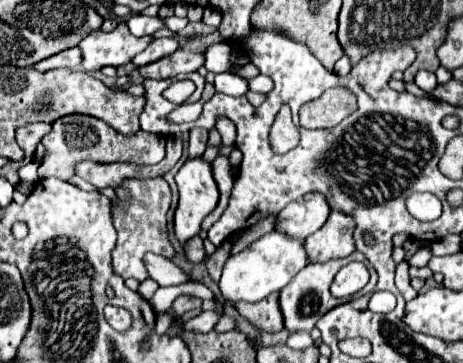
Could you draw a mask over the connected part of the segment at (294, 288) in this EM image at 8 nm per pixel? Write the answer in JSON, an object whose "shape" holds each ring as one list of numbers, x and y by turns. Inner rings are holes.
{"shape":[[351,253,345,259,337,259,337,261,327,261,327,263,311,263,305,269,301,269,301,273,297,273,297,277,293,277,293,281,281,289,279,293,279,305,281,305,281,313,283,313,283,321,285,321,285,329,289,333,297,333,297,331,311,331,315,327,315,323,333,307,343,304,347,299,337,299,329,293,329,285,333,281,333,277,337,275,337,271,353,261,365,261,365,257,361,253]]}

